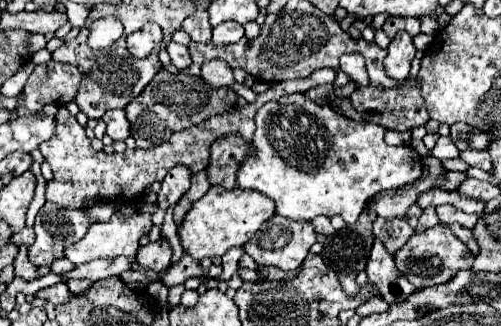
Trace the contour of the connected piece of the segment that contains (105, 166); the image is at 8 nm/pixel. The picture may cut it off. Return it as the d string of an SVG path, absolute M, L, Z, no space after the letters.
M325 68L325 70L317 70L315 74L311 74L305 80L273 84L265 94L259 94L253 104L247 104L243 108L235 108L233 112L213 116L213 118L205 120L203 124L181 130L179 134L173 134L169 142L155 146L151 150L135 148L135 150L125 150L123 154L95 152L91 148L89 138L85 136L85 128L79 126L79 122L65 108L59 108L55 136L49 142L43 142L43 146L39 148L53 170L53 180L47 184L47 200L59 204L61 208L83 208L83 202L87 198L101 202L101 200L113 200L113 196L129 200L131 204L143 202L143 190L147 186L151 186L153 182L163 181L167 170L171 170L173 166L181 164L181 166L187 166L189 170L205 170L209 146L217 138L221 138L229 132L239 132L245 138L253 138L255 114L257 114L259 106L263 106L265 102L277 100L279 96L285 96L285 94L305 92L305 90L319 86L319 84L331 84L333 80L335 80L335 72Z

